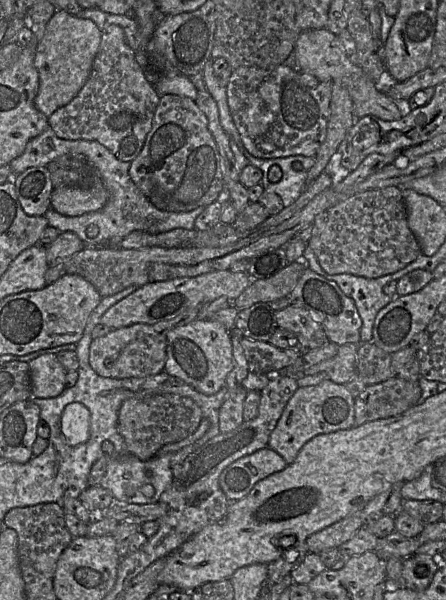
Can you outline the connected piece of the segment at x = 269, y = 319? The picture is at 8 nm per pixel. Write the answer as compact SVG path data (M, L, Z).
M256 303L239 310L235 320L235 330L243 338L255 341L269 342L277 328L270 303Z

